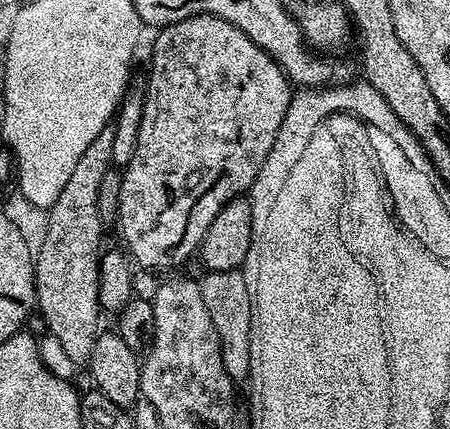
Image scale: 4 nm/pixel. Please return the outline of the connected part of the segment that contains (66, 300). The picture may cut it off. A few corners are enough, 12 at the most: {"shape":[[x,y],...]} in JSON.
{"shape":[[113,127],[84,150],[48,210],[34,295],[74,364],[98,325]]}

